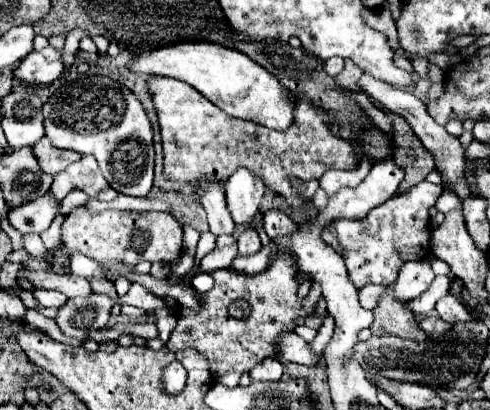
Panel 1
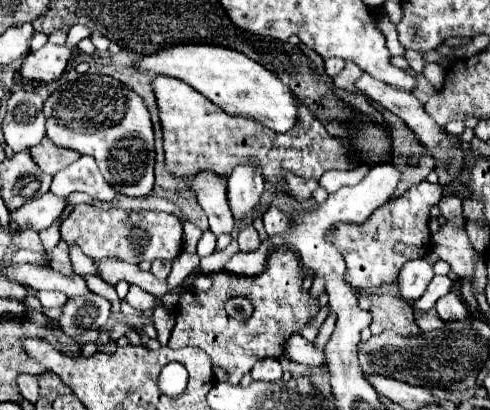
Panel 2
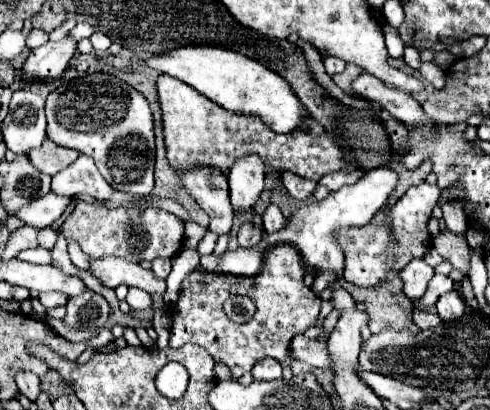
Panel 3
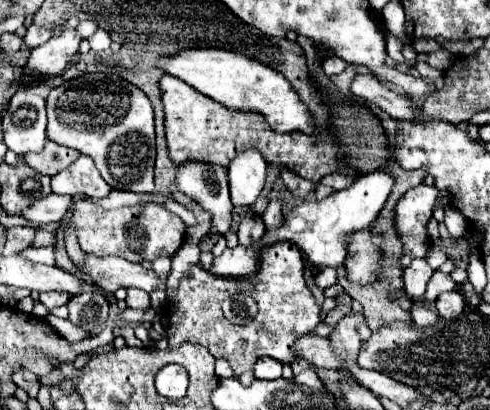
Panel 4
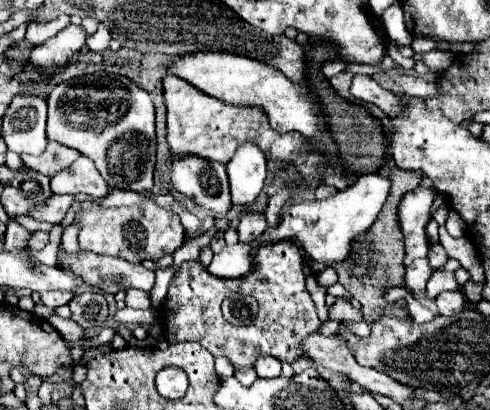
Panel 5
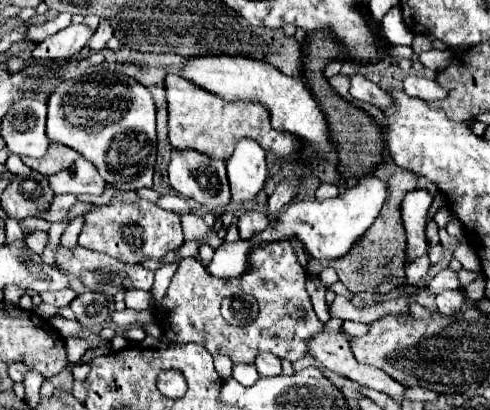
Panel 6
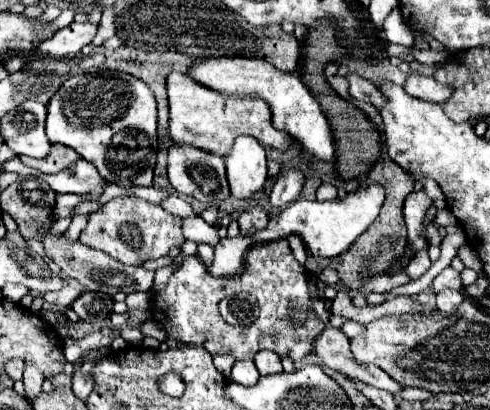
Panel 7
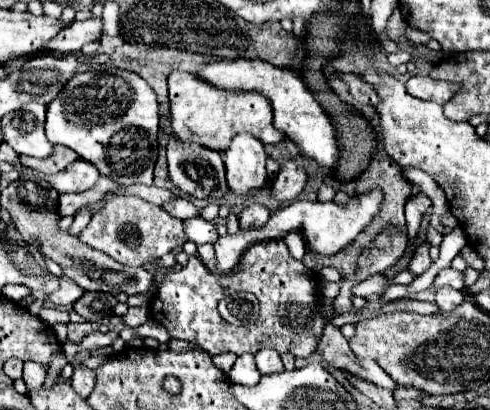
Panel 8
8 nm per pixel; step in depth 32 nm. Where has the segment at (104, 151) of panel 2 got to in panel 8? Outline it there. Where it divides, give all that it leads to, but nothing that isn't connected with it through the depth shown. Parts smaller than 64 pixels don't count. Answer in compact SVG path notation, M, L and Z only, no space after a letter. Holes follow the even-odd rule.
M106 66L100 70L88 70L76 74L62 88L56 100L48 104L46 136L52 144L60 144L74 150L80 158L94 164L100 174L112 178L120 186L130 184L152 186L152 170L158 158L158 124L160 124L158 100L150 84L136 72Z

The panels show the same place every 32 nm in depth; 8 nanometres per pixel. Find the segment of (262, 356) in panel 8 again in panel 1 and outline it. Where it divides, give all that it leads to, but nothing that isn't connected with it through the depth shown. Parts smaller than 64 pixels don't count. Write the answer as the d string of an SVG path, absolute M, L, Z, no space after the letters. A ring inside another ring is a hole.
M264 358L260 364L256 364L250 370L250 376L252 376L252 380L272 380L272 382L278 382L282 372L284 372L284 366L282 366L282 362L278 358Z

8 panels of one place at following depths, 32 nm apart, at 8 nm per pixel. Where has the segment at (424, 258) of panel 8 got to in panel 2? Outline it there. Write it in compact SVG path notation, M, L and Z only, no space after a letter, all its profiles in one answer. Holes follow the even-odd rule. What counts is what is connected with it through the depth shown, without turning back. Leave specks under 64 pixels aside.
M416 258L416 260L410 260L408 264L404 264L404 268L398 274L402 298L406 298L408 302L418 300L426 292L432 276L434 276L434 270L424 258Z

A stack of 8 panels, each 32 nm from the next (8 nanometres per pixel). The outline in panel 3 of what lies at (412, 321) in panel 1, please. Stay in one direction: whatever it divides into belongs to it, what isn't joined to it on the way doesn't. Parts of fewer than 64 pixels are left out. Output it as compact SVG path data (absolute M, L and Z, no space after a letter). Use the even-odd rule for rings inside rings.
M392 272L392 278L376 288L360 288L356 284L348 284L344 278L340 278L340 284L352 292L356 302L366 306L368 326L372 332L380 332L386 326L418 332L418 326L412 322L414 304L402 294L400 272Z

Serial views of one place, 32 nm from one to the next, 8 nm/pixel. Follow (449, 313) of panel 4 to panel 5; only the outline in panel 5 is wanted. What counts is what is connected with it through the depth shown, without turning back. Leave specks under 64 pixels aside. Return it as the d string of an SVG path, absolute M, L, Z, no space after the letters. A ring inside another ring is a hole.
M452 290L452 292L442 292L440 296L436 296L436 306L438 312L442 316L454 316L458 314L466 304L466 298L460 290Z

